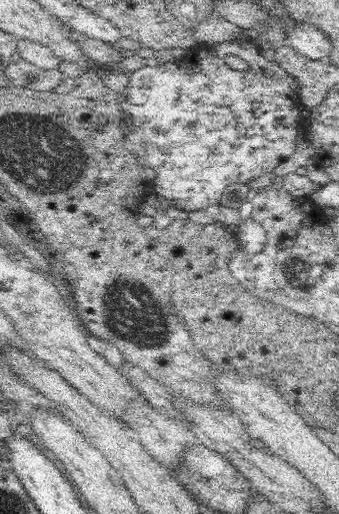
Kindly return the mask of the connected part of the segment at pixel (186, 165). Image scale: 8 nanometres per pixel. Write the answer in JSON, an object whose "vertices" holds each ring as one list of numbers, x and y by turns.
{"vertices":[[242,39,240,43,234,43,232,41,221,43,220,45,206,45,199,47,197,50,191,50,189,49,189,53,182,57,180,61,177,62,168,62,167,64,159,64,158,66,144,66,143,68,140,68,140,70,136,70,135,72,129,73,129,83,127,85,126,90,124,93,126,96,128,96,128,99,122,100,120,102,122,112,126,112,128,115,130,115,130,118,128,119,131,121,130,125,127,126,121,126,121,127,130,127,130,130,126,132,126,142,125,146,130,150,130,152,134,152,136,156,138,156,138,160,140,160,140,164,144,164,144,166,150,166,150,168,154,168,156,171,156,174,153,178,153,187,154,190,157,192,157,194,162,194,164,196,164,199,167,201,167,208,170,210,170,212,175,209,175,211,179,212,185,212,189,213,193,210,200,210,201,208,208,208,208,206,214,206,219,205,220,197,222,194,225,193,227,190,231,190,234,187,234,184,236,182,239,182,241,185,246,184,248,181,258,178,259,176,262,176,264,174,271,175,273,174,274,168,282,162,282,160,286,160,292,153,295,151,295,147,297,144,297,134,298,131,296,128,298,128,299,119,297,118,298,114,300,114,300,109,304,107,304,104,300,102,300,97,297,93,297,84,296,81,294,81,294,78,290,77,289,73,286,73,286,71,281,70,280,66,277,64,277,62,269,62,267,61,259,52,258,45,255,45,254,43,246,43]]}

